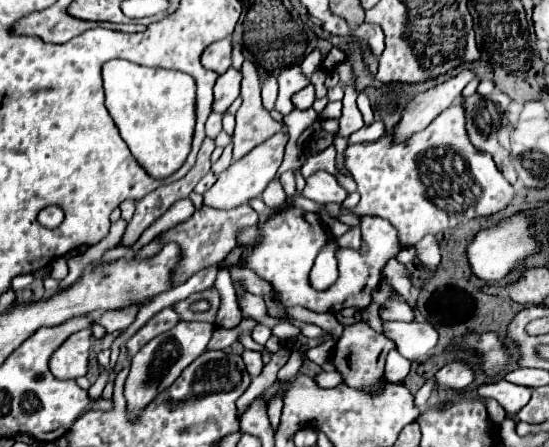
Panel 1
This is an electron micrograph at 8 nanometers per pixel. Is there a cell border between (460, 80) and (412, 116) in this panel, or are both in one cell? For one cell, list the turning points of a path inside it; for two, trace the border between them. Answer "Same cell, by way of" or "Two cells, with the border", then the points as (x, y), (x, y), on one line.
Same cell, by way of (436, 96)

